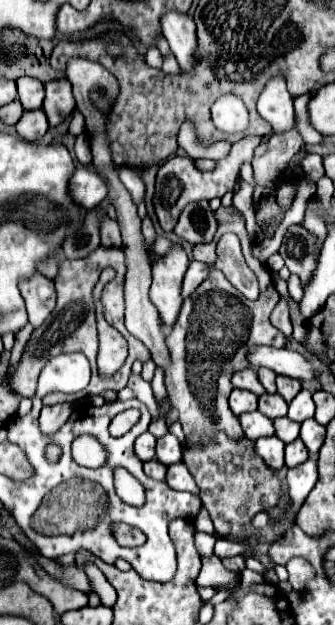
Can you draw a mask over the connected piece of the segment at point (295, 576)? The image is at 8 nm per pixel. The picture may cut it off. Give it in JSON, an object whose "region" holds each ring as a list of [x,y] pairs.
{"region":[[[293,558],[287,564],[289,570],[289,582],[297,592],[305,590],[305,584],[313,578],[313,566],[305,558]]]}

